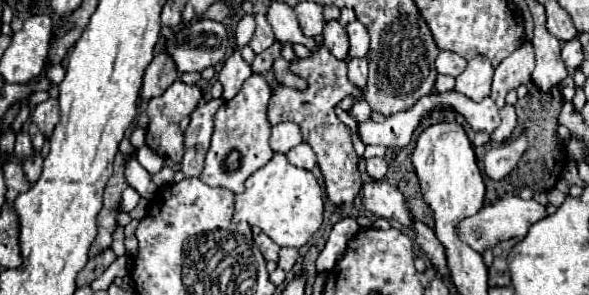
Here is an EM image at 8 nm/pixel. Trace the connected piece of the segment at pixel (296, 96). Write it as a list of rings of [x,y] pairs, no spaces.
[[[324,45],[318,51],[314,51],[312,57],[298,59],[296,63],[290,63],[290,69],[308,81],[308,89],[294,91],[284,85],[278,85],[274,89],[270,105],[268,105],[268,119],[272,125],[282,123],[282,121],[294,121],[302,129],[304,141],[316,153],[316,161],[324,175],[324,185],[326,185],[330,203],[350,207],[354,203],[354,197],[362,189],[362,179],[358,173],[358,155],[352,147],[350,129],[336,117],[334,107],[346,95],[354,95],[354,99],[358,101],[362,97],[362,91],[348,81],[346,61],[332,57],[332,53],[328,53],[328,49]]]

